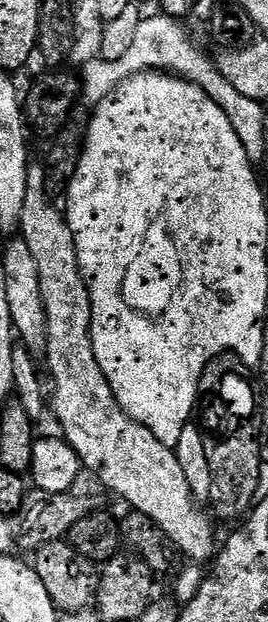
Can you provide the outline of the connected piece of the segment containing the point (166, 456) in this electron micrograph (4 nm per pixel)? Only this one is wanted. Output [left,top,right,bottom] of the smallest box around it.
[19,166,216,561]

